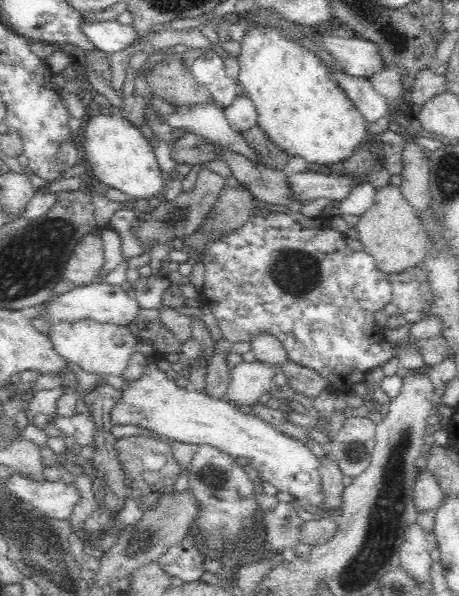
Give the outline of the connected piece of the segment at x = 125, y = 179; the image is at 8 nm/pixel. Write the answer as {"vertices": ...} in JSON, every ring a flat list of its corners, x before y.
{"vertices":[[101,111,100,113,90,117,86,131,84,131,84,151,88,157,88,163,92,165,91,173,94,173,93,178,98,179,100,184,109,186,110,188,118,189,125,193,131,199,152,199,164,196,167,189,166,175,160,169,157,157,155,155,155,147,152,147,151,141,140,132,140,129,128,122,123,116,117,113,109,113]]}

